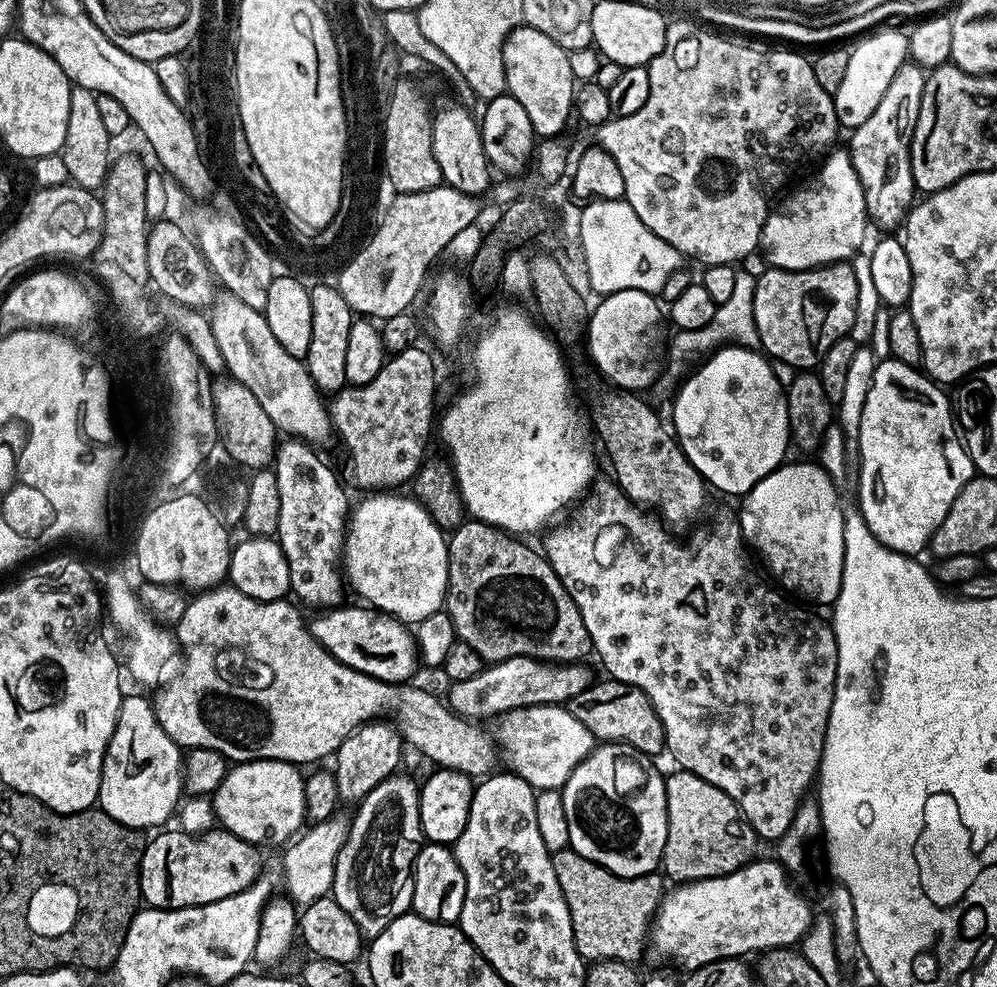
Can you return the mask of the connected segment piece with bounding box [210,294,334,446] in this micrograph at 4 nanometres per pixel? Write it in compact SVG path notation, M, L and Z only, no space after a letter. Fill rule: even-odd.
M220 294L211 305L210 319L227 375L242 382L242 386L254 394L262 410L266 410L273 429L280 431L281 428L285 437L303 440L311 446L321 446L333 439L332 417L325 401L324 404L320 401L322 393L310 378L307 363L282 350L263 311L246 306L241 299L229 294Z

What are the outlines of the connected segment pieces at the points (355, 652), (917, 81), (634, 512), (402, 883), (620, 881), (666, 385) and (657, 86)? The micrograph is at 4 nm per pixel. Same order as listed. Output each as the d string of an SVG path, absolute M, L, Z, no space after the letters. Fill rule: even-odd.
M371 606L360 608L329 608L313 615L310 620L312 636L338 662L358 670L375 680L387 684L402 684L413 679L418 657L416 638L413 629L385 612L379 612Z
M905 62L894 74L890 82L890 87L886 89L886 94L882 94L882 102L878 102L878 107L874 109L874 114L862 122L862 126L851 129L852 136L846 144L846 151L854 162L854 170L858 174L858 182L862 182L862 194L866 198L866 210L868 219L873 225L884 230L896 230L904 223L905 216L908 215L909 208L913 207L914 199L917 195L916 183L910 170L910 146L912 145L912 135L914 126L918 126L918 106L922 106L922 90L928 81L925 69L918 65Z
M600 478L593 483L578 506L571 509L570 515L572 517L565 524L557 523L543 537L545 540L542 555L562 582L566 594L570 594L574 606L578 606L578 614L582 614L582 622L586 622L586 634L590 634L592 652L600 655L600 660L608 671L605 673L611 679L642 690L642 694L650 698L662 722L667 755L672 755L680 763L677 765L683 771L698 774L698 778L710 782L710 786L718 786L722 794L730 794L730 798L743 814L745 822L756 831L761 841L780 840L782 834L790 830L790 822L794 822L794 814L801 800L809 795L808 787L811 784L813 787L820 770L838 670L838 646L831 623L827 619L819 620L814 613L807 612L812 611L807 607L795 608L794 605L787 604L784 601L785 593L773 587L763 575L760 577L756 573L756 568L752 565L753 557L746 547L744 536L740 533L739 519L733 513L732 516L728 512L718 513L712 529L705 536L694 537L687 548L676 541L679 539L655 515L649 514L639 504L630 500L615 482Z
M393 774L388 776L384 781L378 782L376 786L366 796L355 805L356 816L351 817L352 825L348 831L346 842L342 846L342 850L336 856L336 865L334 866L334 878L332 879L331 897L338 902L338 906L342 906L342 910L346 910L346 914L350 914L350 918L354 920L360 931L360 935L365 938L371 938L379 934L382 930L386 930L386 926L390 926L390 922L394 922L394 918L404 915L412 906L412 865L416 863L416 855L419 854L422 845L425 843L424 832L420 828L420 789L417 781L412 781L408 776L400 776L401 774Z
M570 846L555 853L552 861L558 886L562 888L570 910L578 954L588 962L636 962L640 955L645 955L648 930L666 891L665 877L659 871L634 878L615 876L610 870L590 862L590 858L582 858L582 854Z
M739 269L735 274L733 294L729 301L717 305L714 318L699 330L677 329L669 337L666 344L664 363L660 375L654 385L654 392L665 398L671 397L681 382L702 361L706 360L717 348L737 346L742 348L755 348L760 345L757 323L754 322L754 290L756 277L748 271Z
M693 21L669 23L666 30L666 42L659 56L648 68L650 98L646 98L646 106L642 106L638 114L613 119L610 124L612 137L608 141L603 141L602 144L602 147L612 155L614 162L618 162L618 170L622 170L624 199L630 206L634 206L634 214L638 214L638 218L642 218L642 222L646 222L646 226L650 226L650 230L654 230L654 234L662 238L662 242L670 242L670 246L674 246L674 250L678 250L681 257L688 259L689 256L692 260L701 260L701 265L704 266L735 265L737 262L744 261L751 252L757 251L760 247L762 226L770 213L768 199L787 182L788 171L795 164L802 163L807 156L823 157L835 145L832 143L836 140L836 132L841 131L833 93L822 90L822 86L818 86L818 78L814 78L812 60L800 53L803 51L787 52L784 49L787 47L756 38L751 41L752 54L748 56L750 42L747 39L731 40L731 35L719 36L719 34L721 34L719 31L709 30Z

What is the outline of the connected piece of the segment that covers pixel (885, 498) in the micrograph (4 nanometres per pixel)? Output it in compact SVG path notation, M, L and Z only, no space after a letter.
M881 359L874 370L873 382L862 408L860 446L860 501L858 507L866 526L890 550L903 556L919 557L920 551L932 543L934 530L942 526L942 518L950 514L954 498L974 475L972 459L964 446L954 419L954 404L943 387L919 367Z

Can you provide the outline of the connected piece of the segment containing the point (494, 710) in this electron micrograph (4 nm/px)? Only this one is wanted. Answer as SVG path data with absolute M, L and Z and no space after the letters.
M515 656L500 660L497 664L481 667L474 678L457 680L451 685L446 703L457 716L471 722L484 722L487 716L497 717L499 714L542 706L543 704L567 705L582 690L586 690L593 682L594 676L587 668L587 663L553 664L547 660L535 660L529 656Z

